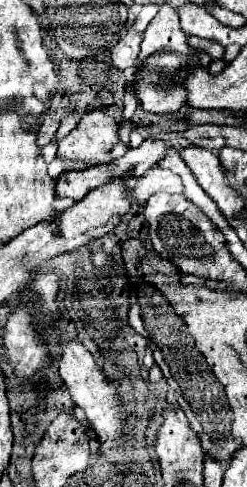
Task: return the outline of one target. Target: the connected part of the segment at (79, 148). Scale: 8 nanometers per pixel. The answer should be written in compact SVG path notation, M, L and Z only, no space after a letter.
M93 111L83 115L79 125L57 145L57 155L99 165L109 161L109 151L115 143L119 143L117 121L101 111Z

